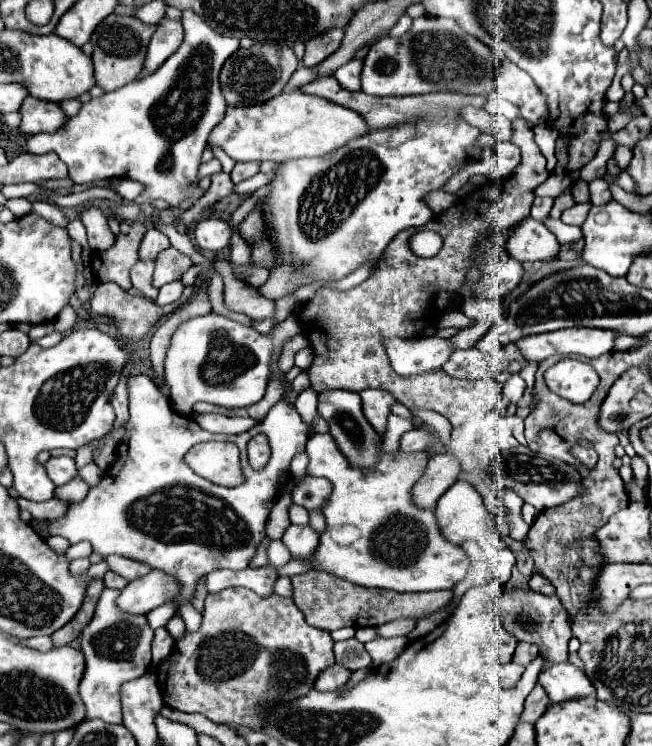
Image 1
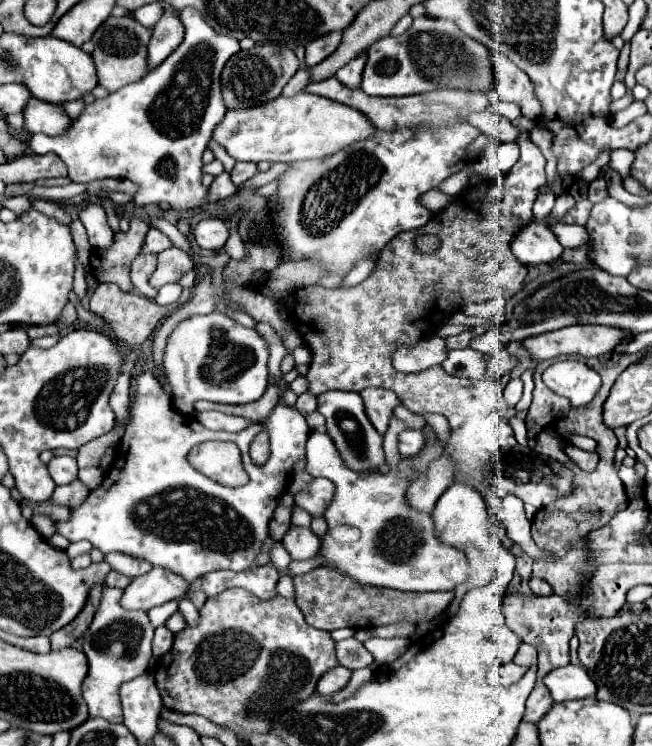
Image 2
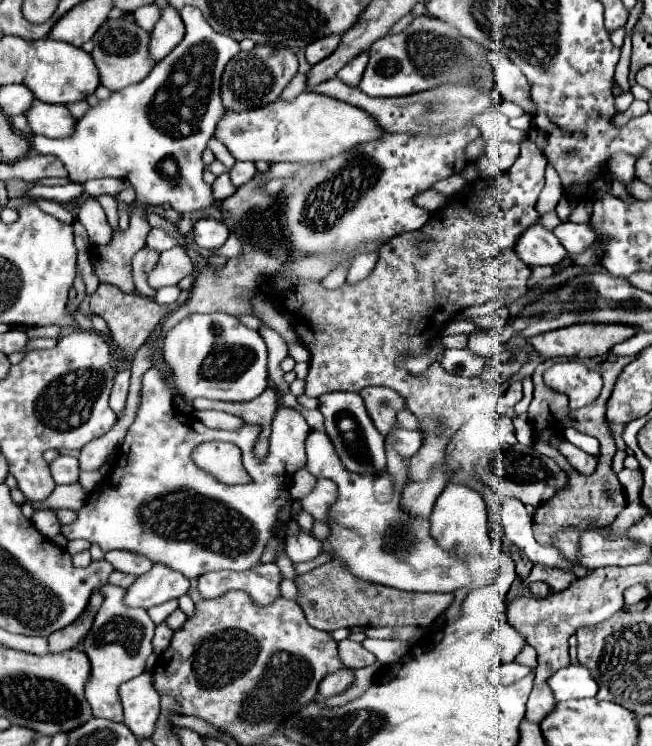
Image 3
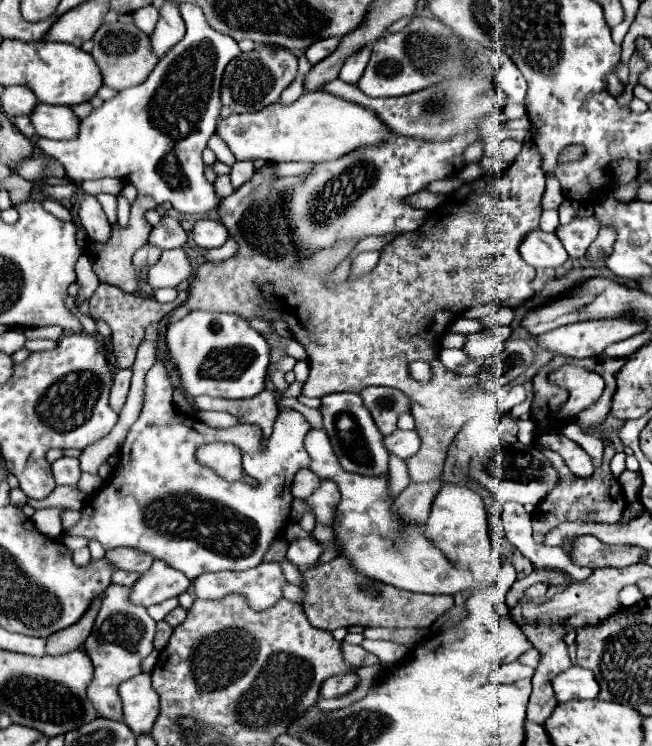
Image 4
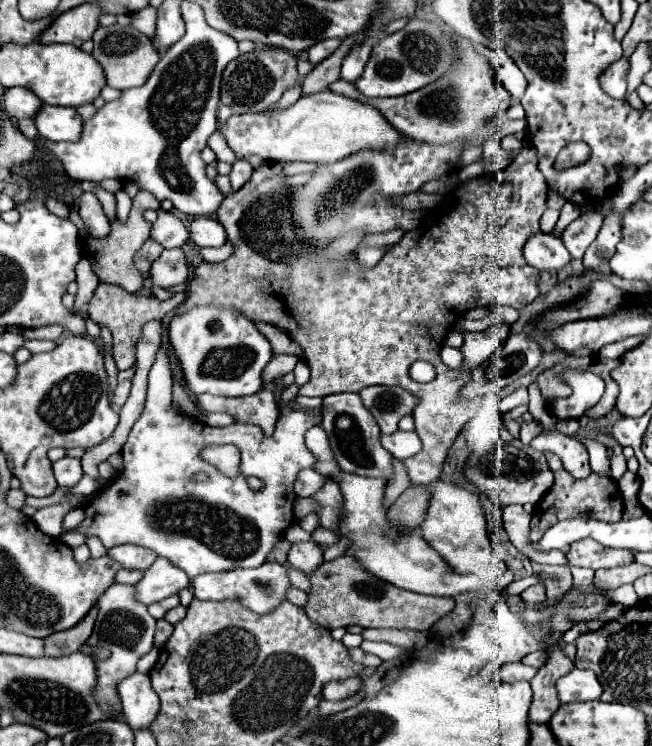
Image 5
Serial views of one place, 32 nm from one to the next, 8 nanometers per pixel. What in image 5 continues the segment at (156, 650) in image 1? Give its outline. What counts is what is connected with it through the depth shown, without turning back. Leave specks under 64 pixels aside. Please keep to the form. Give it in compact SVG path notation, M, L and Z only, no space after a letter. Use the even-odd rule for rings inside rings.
M160 618L160 620L158 620L158 624L156 624L154 646L156 646L156 648L162 648L162 646L166 644L166 640L172 636L172 630L174 630L174 626L172 626L170 622L166 622L164 618Z

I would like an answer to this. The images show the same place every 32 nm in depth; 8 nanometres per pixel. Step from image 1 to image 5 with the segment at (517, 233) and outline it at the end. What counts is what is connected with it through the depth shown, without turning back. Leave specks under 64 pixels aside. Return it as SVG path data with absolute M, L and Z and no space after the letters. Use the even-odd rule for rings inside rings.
M550 234L532 236L524 246L524 258L538 270L554 270L554 272L558 272L572 260L562 240Z

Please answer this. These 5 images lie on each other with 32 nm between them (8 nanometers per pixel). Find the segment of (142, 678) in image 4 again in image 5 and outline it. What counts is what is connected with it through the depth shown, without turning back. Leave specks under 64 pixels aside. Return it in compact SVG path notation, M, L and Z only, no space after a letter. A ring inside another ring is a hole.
M132 674L118 684L118 696L122 702L124 720L132 730L148 728L158 714L160 702L152 690L148 674Z

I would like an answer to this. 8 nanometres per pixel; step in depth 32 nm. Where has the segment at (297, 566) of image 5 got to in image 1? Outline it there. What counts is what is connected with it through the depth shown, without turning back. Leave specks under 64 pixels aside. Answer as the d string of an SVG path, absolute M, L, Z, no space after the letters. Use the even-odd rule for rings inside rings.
M290 526L284 532L282 542L286 544L286 548L290 550L292 558L304 560L308 556L312 556L312 552L316 552L316 544L318 544L318 534L310 528L310 526Z

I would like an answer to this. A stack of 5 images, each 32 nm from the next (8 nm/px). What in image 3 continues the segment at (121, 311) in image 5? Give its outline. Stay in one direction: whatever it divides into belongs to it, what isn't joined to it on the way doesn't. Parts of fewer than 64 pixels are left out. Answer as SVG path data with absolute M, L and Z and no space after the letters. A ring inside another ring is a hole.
M100 284L98 290L90 296L90 312L108 322L110 332L112 332L112 340L120 348L122 366L124 366L124 364L132 362L132 356L148 340L148 334L158 326L158 322L166 314L174 312L178 306L182 306L188 300L188 294L190 292L184 290L184 292L180 292L180 296L178 296L178 300L174 304L164 304L162 306L154 298L146 298L146 296L140 296L140 294L126 294L126 292L122 292L120 288L116 288L112 284ZM144 304L146 304L146 308L144 308Z

